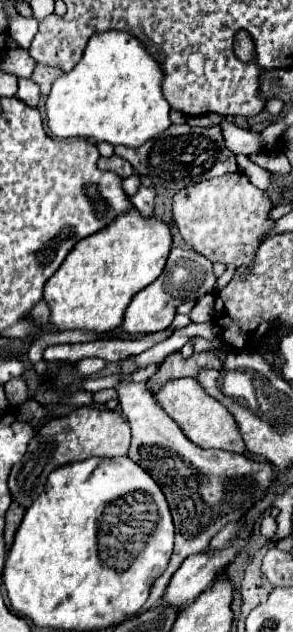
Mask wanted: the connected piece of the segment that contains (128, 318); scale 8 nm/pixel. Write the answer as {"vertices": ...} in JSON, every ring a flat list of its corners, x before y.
{"vertices":[[172,247,162,275,154,283,150,283,146,289,142,289,128,305,128,309,124,313,122,329,128,335,146,335,146,333,162,331,172,323,174,311,180,303,184,303,188,299,198,299,198,297,210,293,214,289,214,283,216,283,216,277,212,271,212,263,208,263,206,257,198,255,192,249]]}

